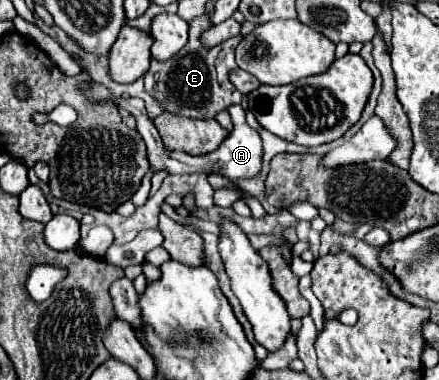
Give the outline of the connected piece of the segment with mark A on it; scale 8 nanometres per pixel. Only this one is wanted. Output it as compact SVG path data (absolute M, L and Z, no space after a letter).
M92 84L92 98L96 100L106 100L115 104L117 107L124 108L128 110L134 118L136 118L136 130L140 132L140 136L144 138L146 146L148 146L148 160L154 168L154 172L158 170L166 170L168 174L220 174L228 180L248 180L248 178L254 178L260 168L262 168L262 138L256 130L252 130L248 124L246 124L246 118L244 118L244 108L242 106L230 106L228 112L230 112L230 118L234 122L234 130L232 134L228 134L228 138L214 150L214 152L208 152L208 154L202 154L202 156L190 156L186 152L172 152L168 150L158 132L156 132L156 126L154 122L148 118L146 114L146 108L144 108L144 102L140 98L115 98L106 90L104 86L100 84Z

